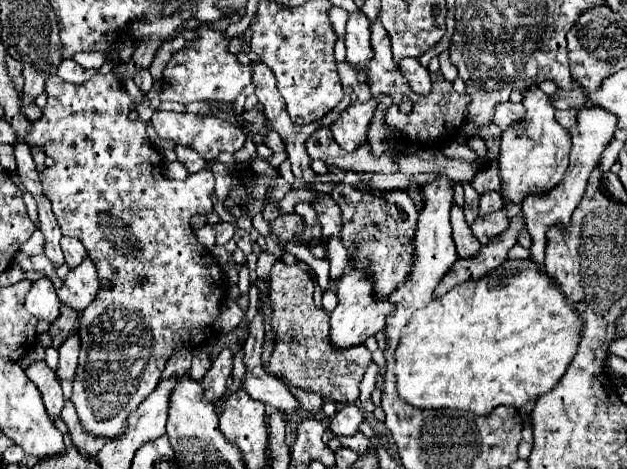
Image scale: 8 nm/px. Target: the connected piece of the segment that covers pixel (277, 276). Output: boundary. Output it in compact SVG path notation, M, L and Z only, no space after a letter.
M279 260L271 269L269 286L269 300L273 310L271 318L277 342L265 370L269 374L285 376L301 390L321 394L323 400L355 404L359 398L359 384L363 374L373 362L371 352L363 344L349 350L333 350L333 346L329 346L329 316L315 308L313 280L301 266L287 266Z

